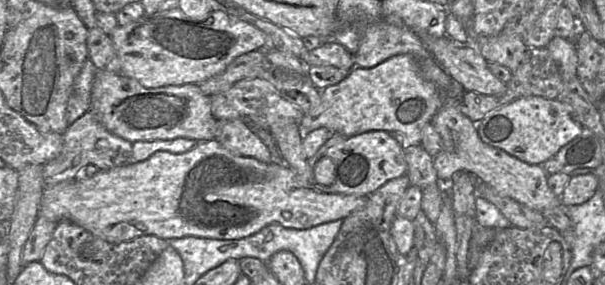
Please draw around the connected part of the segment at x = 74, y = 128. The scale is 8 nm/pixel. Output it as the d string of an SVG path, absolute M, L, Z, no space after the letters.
M88 110L79 119L69 125L62 134L62 138L63 148L60 155L46 163L43 167L42 175L44 188L55 185L64 180L75 178L78 175L78 172L88 164L93 164L100 170L109 170L144 161L157 151L169 151L172 153L186 152L200 142L189 138L129 141L109 132L92 110Z

